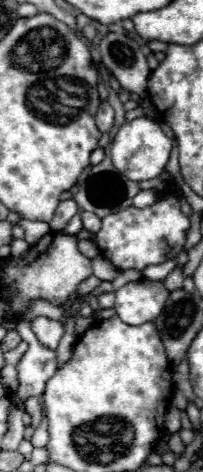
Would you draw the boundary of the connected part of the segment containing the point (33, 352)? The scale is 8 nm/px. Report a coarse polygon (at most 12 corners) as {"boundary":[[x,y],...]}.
{"boundary":[[28,320],[16,330],[28,350],[16,366],[16,394],[42,396],[58,368],[56,352],[38,342]]}

